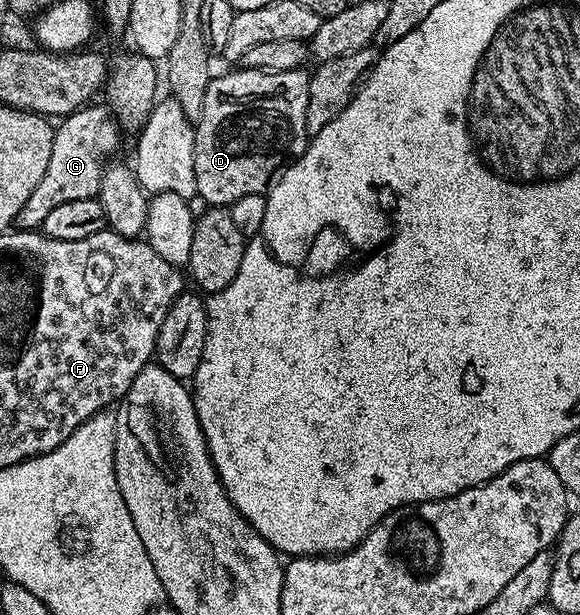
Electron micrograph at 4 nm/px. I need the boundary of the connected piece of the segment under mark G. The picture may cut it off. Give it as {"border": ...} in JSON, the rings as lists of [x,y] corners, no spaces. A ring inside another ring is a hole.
{"border":[[[95,106],[81,107],[58,120],[45,177],[41,177],[37,189],[33,189],[33,197],[29,197],[25,205],[21,205],[17,223],[22,230],[34,231],[42,228],[47,214],[57,209],[57,205],[65,205],[65,201],[85,201],[98,196],[104,166],[119,147],[121,128],[110,107]]]}

